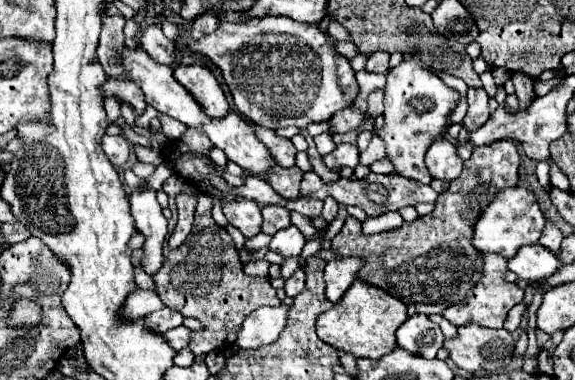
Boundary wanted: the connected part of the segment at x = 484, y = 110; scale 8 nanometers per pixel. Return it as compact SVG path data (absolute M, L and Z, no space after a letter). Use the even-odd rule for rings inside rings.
M468 87L468 93L466 93L466 101L468 101L468 111L466 111L466 117L464 117L464 127L468 131L474 131L476 127L480 127L482 123L488 121L490 117L490 107L488 107L488 93L480 87L480 89L474 89L474 87Z

